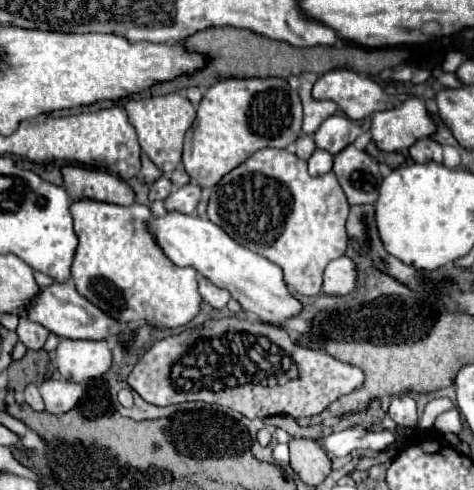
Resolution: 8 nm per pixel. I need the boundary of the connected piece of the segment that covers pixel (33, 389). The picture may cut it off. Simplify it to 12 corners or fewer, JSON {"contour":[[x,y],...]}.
{"contour":[[35,384],[24,391],[24,402],[33,410],[43,412],[43,398]]}

